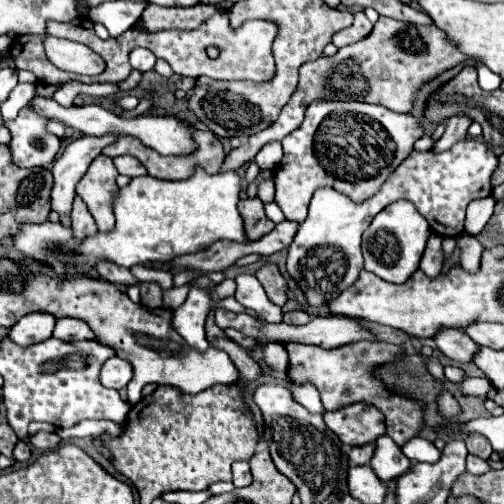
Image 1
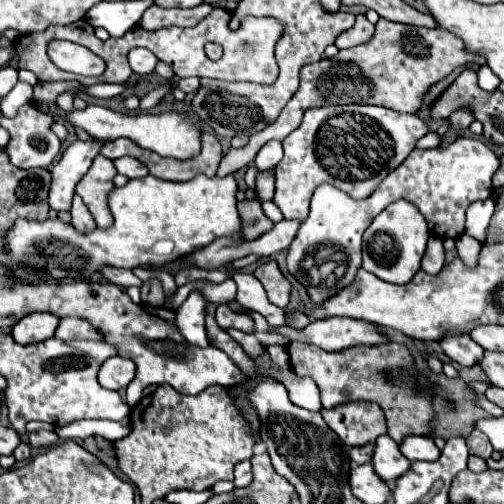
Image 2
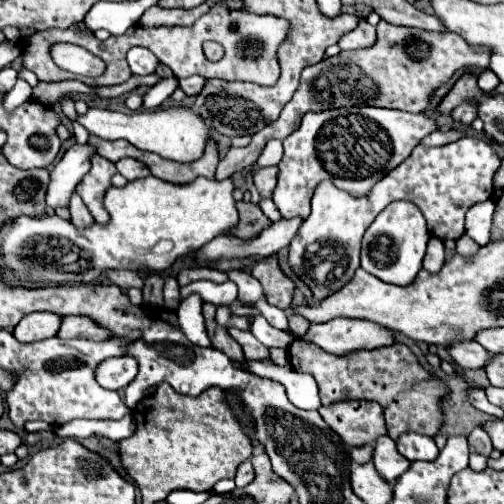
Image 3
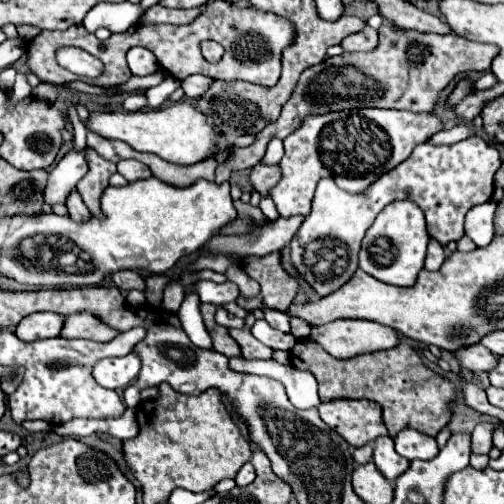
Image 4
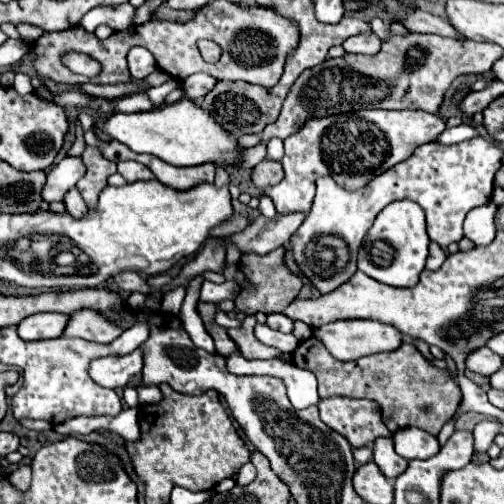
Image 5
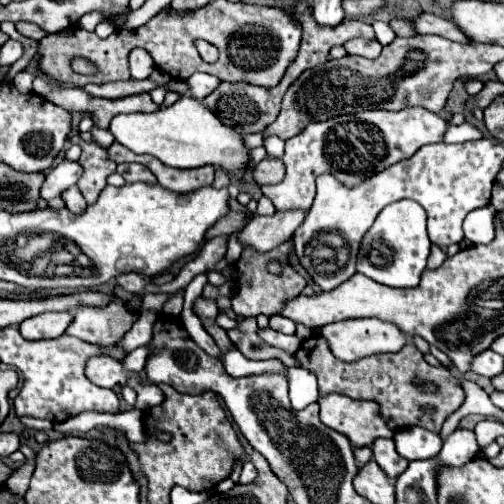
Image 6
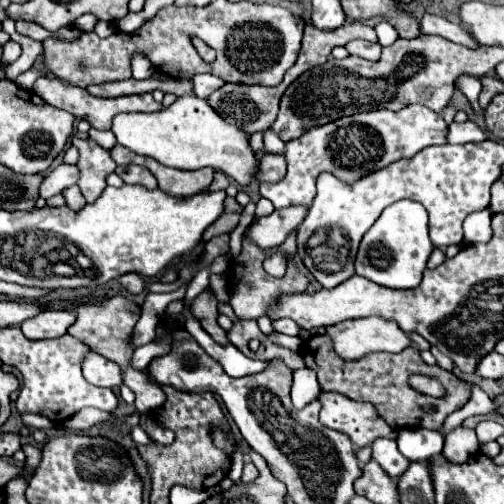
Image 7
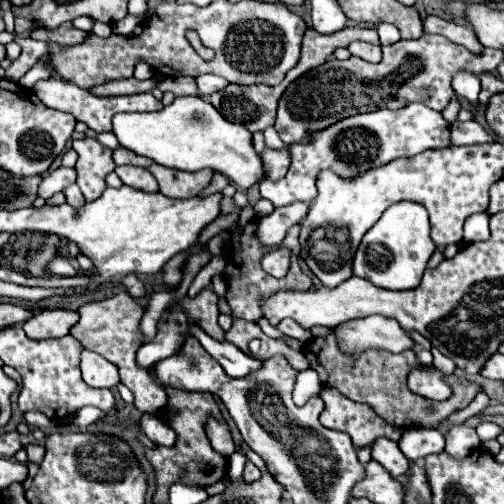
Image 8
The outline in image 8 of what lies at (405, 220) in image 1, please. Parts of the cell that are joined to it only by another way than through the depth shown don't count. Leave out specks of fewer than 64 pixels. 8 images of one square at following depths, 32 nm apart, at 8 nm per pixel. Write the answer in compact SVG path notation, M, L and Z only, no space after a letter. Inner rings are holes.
M396 202L362 238L354 256L354 276L366 278L372 284L388 290L412 290L420 284L426 262L434 250L436 246L430 240L426 208L416 202Z

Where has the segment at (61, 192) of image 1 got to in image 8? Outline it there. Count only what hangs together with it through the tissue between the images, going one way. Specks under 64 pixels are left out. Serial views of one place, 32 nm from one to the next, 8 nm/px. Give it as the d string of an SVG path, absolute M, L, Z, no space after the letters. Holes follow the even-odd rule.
M60 166L54 172L50 172L50 176L44 176L44 180L42 180L40 188L38 188L38 196L48 200L50 196L62 192L66 186L70 186L74 182L76 182L76 168Z

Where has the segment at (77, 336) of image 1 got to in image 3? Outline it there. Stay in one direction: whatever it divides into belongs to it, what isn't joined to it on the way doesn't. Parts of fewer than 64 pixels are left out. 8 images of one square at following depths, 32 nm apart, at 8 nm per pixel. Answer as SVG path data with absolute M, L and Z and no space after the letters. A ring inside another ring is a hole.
M64 316L60 330L56 334L62 340L70 338L88 338L88 340L108 340L110 332L98 328L90 318L86 316Z

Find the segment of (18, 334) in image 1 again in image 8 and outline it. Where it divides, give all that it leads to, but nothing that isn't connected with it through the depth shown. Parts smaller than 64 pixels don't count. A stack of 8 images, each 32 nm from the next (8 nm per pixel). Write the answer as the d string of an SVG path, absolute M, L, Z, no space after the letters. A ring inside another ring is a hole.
M42 310L22 324L24 332L32 340L60 338L76 324L78 314L74 310Z

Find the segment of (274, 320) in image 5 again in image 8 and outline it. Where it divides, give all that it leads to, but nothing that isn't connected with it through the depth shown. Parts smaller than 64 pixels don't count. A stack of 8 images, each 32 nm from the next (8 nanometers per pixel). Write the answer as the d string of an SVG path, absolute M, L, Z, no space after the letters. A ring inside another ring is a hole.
M288 318L288 320L282 320L282 322L278 322L278 324L276 324L276 328L278 328L282 334L286 334L286 336L290 336L290 338L296 338L296 340L300 340L302 344L306 344L308 340L312 340L312 334L310 334L310 330L304 330L304 328L300 328L300 324L292 322L290 318Z

